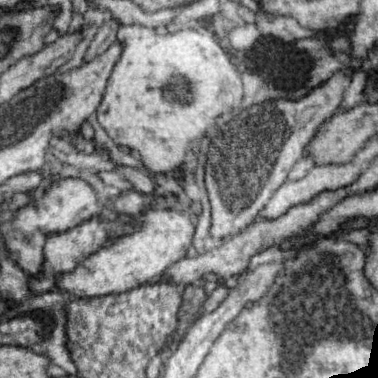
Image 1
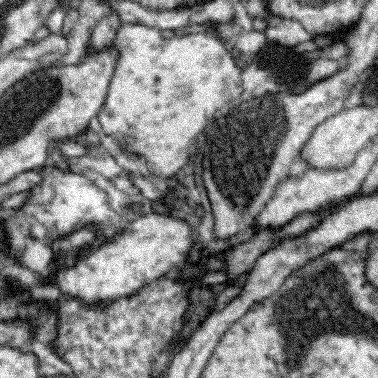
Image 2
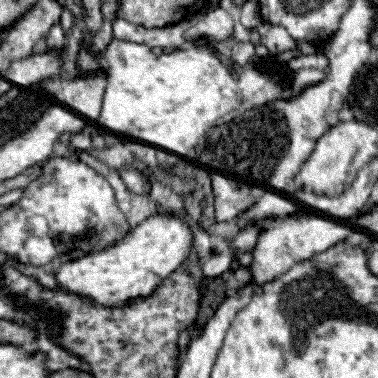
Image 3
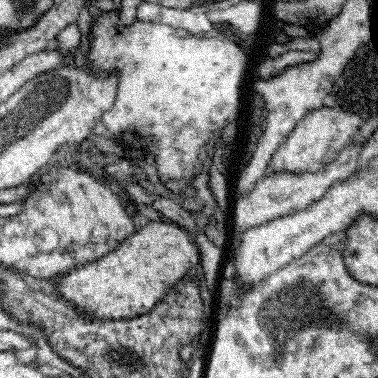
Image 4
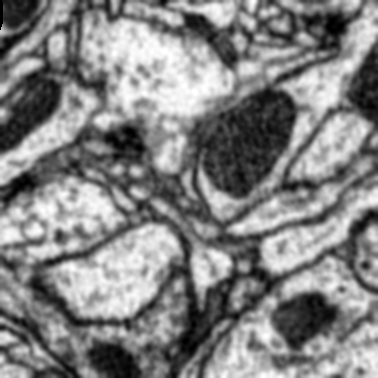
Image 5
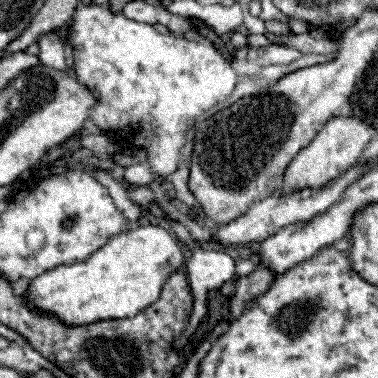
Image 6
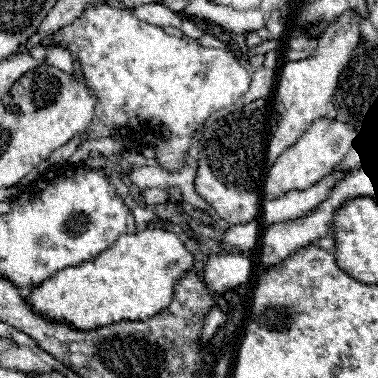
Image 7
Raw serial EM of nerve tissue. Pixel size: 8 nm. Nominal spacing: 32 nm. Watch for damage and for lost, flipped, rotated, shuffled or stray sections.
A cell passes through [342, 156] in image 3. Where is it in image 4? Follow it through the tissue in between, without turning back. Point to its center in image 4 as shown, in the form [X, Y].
[318, 138]

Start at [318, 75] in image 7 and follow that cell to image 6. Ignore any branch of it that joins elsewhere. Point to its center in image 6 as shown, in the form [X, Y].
[239, 156]

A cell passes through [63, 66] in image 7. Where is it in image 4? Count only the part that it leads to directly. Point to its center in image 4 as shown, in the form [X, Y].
[67, 44]

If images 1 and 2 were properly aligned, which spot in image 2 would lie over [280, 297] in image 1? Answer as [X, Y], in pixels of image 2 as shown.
[285, 298]

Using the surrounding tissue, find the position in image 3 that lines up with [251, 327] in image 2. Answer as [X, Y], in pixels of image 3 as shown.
[259, 315]

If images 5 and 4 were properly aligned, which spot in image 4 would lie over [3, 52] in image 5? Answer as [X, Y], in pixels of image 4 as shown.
[9, 51]

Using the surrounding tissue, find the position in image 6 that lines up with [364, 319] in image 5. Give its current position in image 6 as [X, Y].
[361, 314]

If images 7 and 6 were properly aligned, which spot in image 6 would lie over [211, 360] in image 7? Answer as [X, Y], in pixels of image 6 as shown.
[192, 357]

